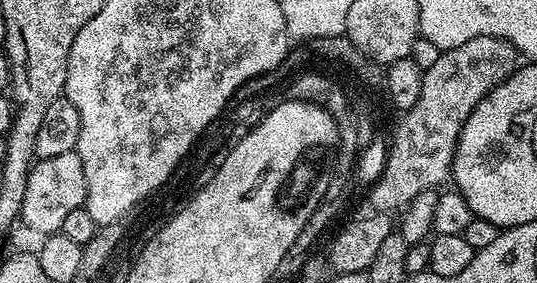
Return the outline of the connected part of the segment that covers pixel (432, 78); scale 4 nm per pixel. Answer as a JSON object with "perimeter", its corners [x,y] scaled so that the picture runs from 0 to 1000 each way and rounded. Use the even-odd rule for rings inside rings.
{"perimeter":[[[881,124],[877,145],[862,145],[862,159],[821,184],[818,216],[786,261],[788,314],[780,314],[780,357],[745,410],[732,491],[728,477],[717,590],[683,675],[695,728],[689,735],[702,753],[739,753],[773,710],[780,682],[819,664],[819,647],[834,650],[844,611],[851,488],[870,413],[885,371],[892,371],[914,314],[946,279],[965,233],[966,184],[929,131]]]}

